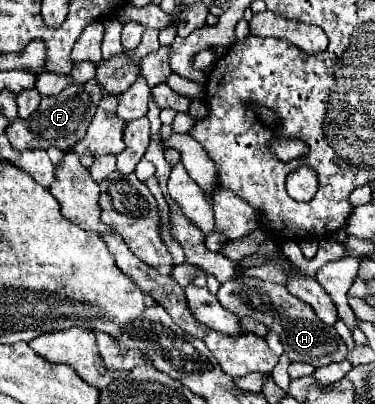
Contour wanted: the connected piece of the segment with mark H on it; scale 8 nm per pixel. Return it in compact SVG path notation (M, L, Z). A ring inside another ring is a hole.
M236 270L234 278L220 284L218 300L224 308L234 312L238 318L252 318L264 324L270 332L276 332L284 344L284 354L290 360L302 360L318 368L330 362L340 362L348 354L348 348L344 340L336 334L336 330L332 326L326 326L324 322L318 322L318 316L310 310L310 306L290 296L282 284L244 276L240 270Z

